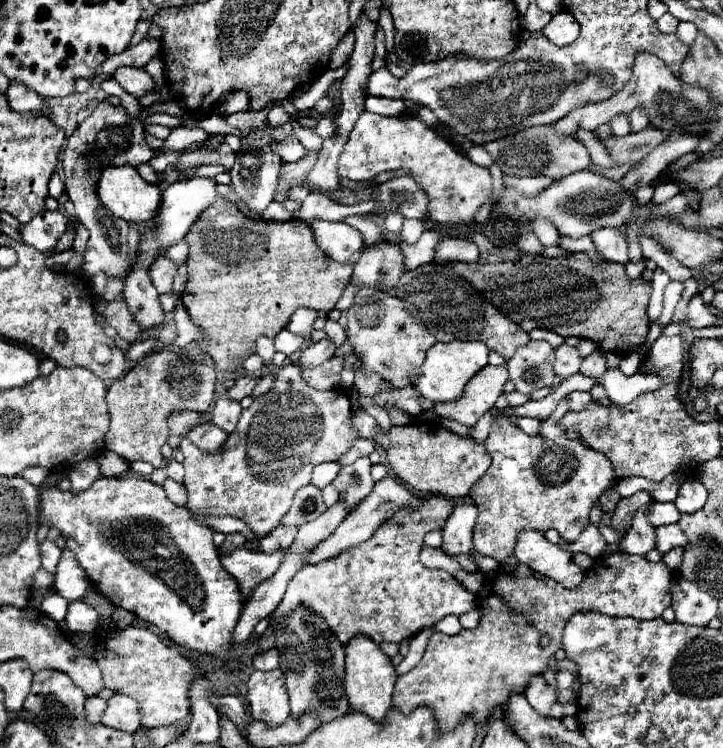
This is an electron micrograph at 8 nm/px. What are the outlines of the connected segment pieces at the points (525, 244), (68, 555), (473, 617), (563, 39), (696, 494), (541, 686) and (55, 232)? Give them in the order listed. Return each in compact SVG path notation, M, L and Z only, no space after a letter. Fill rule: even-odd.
M534 233L523 235L518 243L520 251L523 253L539 253L544 249L544 245L538 240Z
M68 548L62 550L62 558L58 562L54 587L68 602L82 600L92 588L84 568L80 566L80 562L74 558L74 554Z
M474 609L468 613L461 614L459 616L459 621L463 628L472 629L478 625L480 616L480 611L478 609Z
M560 12L552 16L548 26L544 28L544 36L556 46L572 44L578 38L578 34L580 34L580 26L570 12Z
M686 480L680 486L678 498L674 500L678 512L682 514L692 514L696 510L700 510L706 504L706 488L698 482L698 480Z
M536 676L530 680L524 696L540 716L550 716L550 710L556 704L556 694L542 676Z
M46 210L44 214L38 214L36 218L32 218L32 222L22 224L20 226L20 236L26 244L38 248L40 252L50 252L56 246L56 240L60 238L60 234L66 230L68 218L56 210L50 212Z

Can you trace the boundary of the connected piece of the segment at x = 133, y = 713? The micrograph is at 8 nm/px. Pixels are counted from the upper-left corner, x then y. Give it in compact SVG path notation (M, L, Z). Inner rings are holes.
M116 694L108 700L108 708L102 716L102 724L122 732L136 732L140 728L140 708L132 698L124 694Z

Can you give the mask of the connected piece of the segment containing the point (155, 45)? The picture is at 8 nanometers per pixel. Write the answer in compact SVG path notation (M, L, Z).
M144 40L140 42L138 46L134 48L128 48L124 50L122 54L116 54L112 58L108 58L102 66L100 66L100 76L108 76L112 74L118 66L146 66L148 60L154 56L154 54L160 54L160 40Z

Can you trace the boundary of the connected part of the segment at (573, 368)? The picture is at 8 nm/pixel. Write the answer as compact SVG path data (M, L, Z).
M562 344L556 348L556 362L554 362L554 372L560 376L560 378L566 378L566 376L572 376L578 372L580 368L580 362L584 358L580 356L578 348L574 346L568 346L568 344Z

